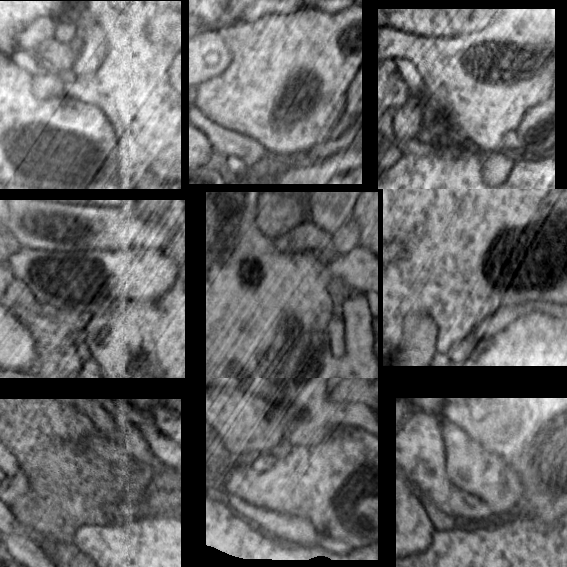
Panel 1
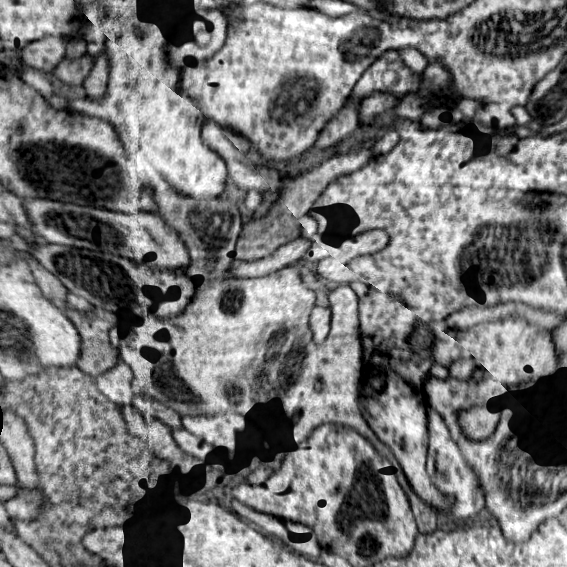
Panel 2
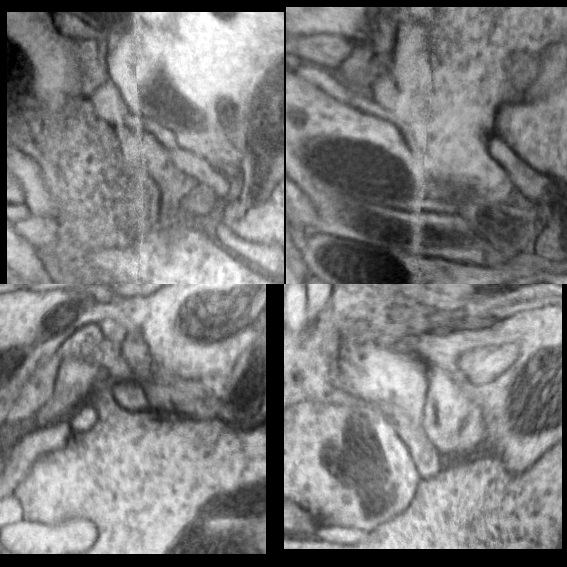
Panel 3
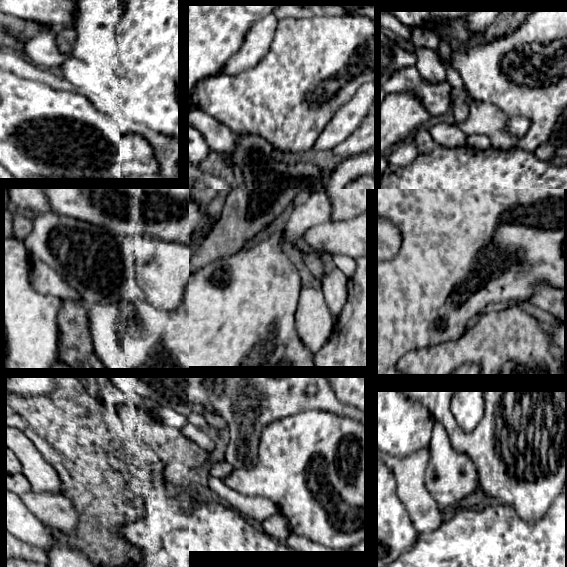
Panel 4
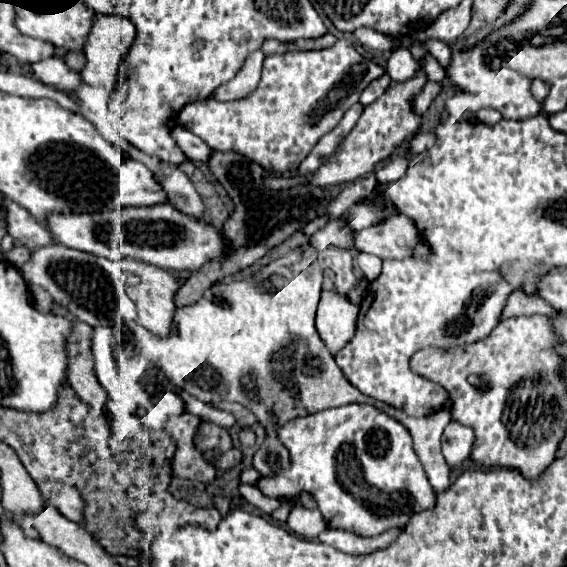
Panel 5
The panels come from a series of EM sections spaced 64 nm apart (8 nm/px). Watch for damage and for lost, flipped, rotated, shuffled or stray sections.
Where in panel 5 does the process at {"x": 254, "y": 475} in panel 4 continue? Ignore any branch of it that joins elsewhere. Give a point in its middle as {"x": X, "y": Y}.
{"x": 360, "y": 465}

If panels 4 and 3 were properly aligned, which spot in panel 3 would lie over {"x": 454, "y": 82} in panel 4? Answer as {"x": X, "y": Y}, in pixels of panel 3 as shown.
{"x": 134, "y": 335}

